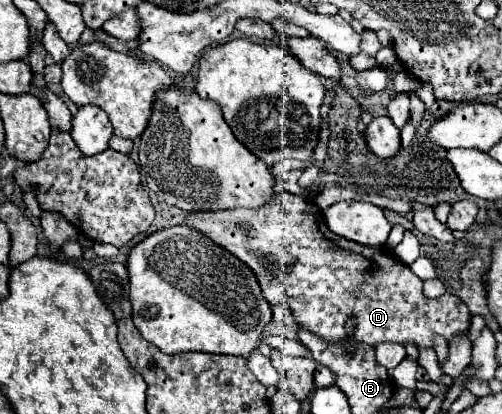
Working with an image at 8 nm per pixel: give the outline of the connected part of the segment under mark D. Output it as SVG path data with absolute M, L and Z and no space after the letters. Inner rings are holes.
M276 193L268 203L258 209L234 207L224 211L190 211L184 221L186 227L194 231L202 231L204 237L212 239L216 245L224 247L232 255L236 255L242 263L246 263L260 287L264 299L274 307L278 303L288 303L292 315L296 317L296 325L306 331L314 331L314 335L328 339L330 343L350 343L352 345L370 345L378 343L412 343L416 347L434 347L434 339L440 335L448 343L454 337L466 335L470 327L470 311L456 295L442 295L438 299L430 299L424 295L424 281L412 273L408 265L398 261L390 251L364 247L362 243L348 241L344 237L328 231L322 211L318 209L312 197L300 197L294 193ZM354 315L358 319L358 327L352 335L346 335L344 323Z

